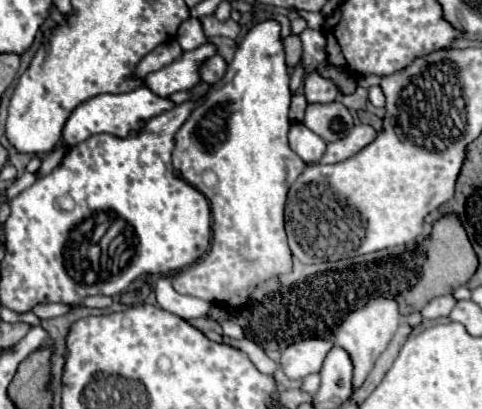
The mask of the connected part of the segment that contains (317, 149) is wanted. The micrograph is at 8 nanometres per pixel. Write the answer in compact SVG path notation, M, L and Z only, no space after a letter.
M292 123L288 133L290 149L304 161L304 163L318 163L320 157L326 153L326 143L306 129L304 123Z

